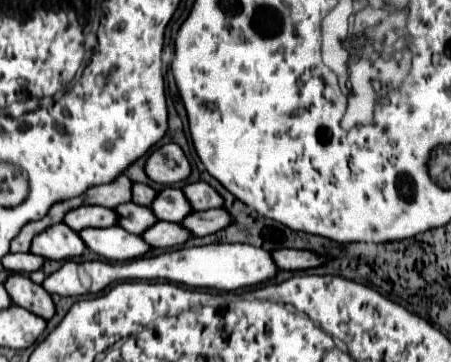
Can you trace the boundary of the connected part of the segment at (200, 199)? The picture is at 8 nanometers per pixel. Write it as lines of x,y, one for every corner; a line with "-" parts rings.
207,182
189,184
183,188
183,192
187,194
187,200
191,202
193,210
207,210
207,208
221,208
223,206
223,198

